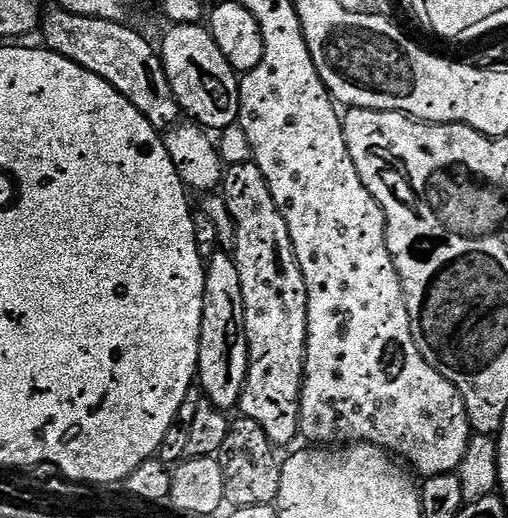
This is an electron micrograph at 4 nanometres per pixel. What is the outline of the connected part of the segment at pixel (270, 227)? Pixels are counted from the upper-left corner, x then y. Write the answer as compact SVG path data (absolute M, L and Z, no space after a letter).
M251 162L248 164L232 164L225 169L224 179L220 185L220 192L225 197L228 210L234 219L235 240L232 247L232 255L234 262L239 268L240 284L243 286L243 302L244 302L244 326L247 330L247 350L249 352L249 360L247 362L246 380L243 382L242 396L238 400L237 407L240 409L241 415L245 419L256 422L264 430L264 434L268 437L271 444L281 446L281 444L290 444L299 435L298 419L300 418L300 398L302 397L302 379L304 378L304 366L306 365L306 339L308 338L308 290L304 282L304 274L298 265L298 259L294 253L292 246L292 238L288 234L288 226L284 222L284 218L280 214L280 210L276 206L276 202L272 198L272 194L268 190L268 182L264 178L264 174L258 168L258 165Z

